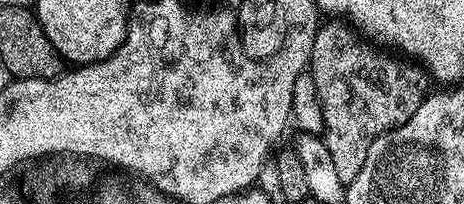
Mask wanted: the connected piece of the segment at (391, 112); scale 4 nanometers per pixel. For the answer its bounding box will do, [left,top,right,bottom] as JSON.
[308,20,431,184]

